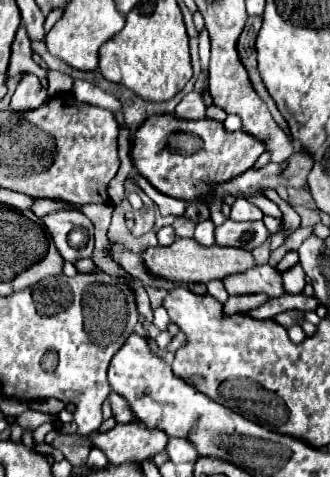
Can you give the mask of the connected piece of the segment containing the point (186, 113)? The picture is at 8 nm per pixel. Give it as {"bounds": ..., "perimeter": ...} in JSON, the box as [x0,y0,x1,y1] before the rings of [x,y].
{"bounds":[176,92,206,120],"perimeter":[[[198,92],[186,94],[176,106],[176,116],[184,120],[200,120],[206,116],[206,104]]]}

